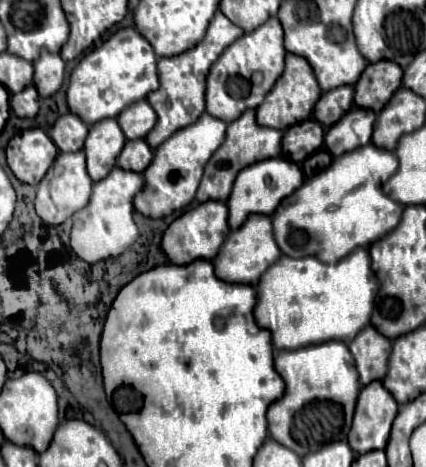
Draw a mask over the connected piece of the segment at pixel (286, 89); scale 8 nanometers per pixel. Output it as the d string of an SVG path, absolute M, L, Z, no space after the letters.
M288 53L286 55L286 69L280 75L280 79L276 81L276 85L272 87L272 91L262 101L262 105L256 109L256 119L258 119L258 123L262 127L272 127L272 129L284 131L286 127L290 127L294 123L300 123L300 121L306 121L306 119L312 117L314 103L318 101L320 93L322 91L318 87L318 81L314 77L314 71L312 71L310 63L304 57Z

